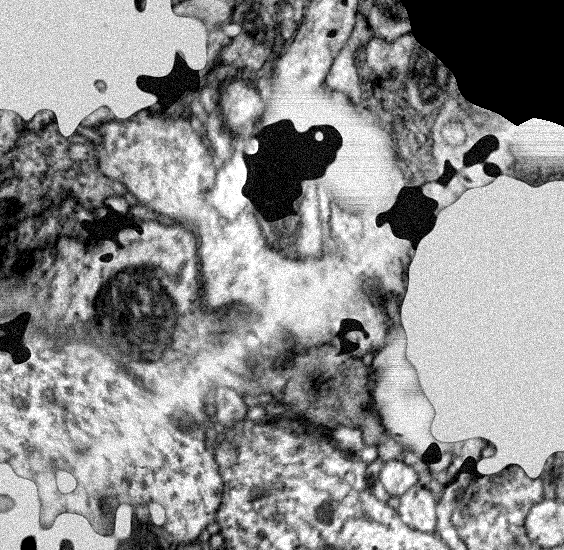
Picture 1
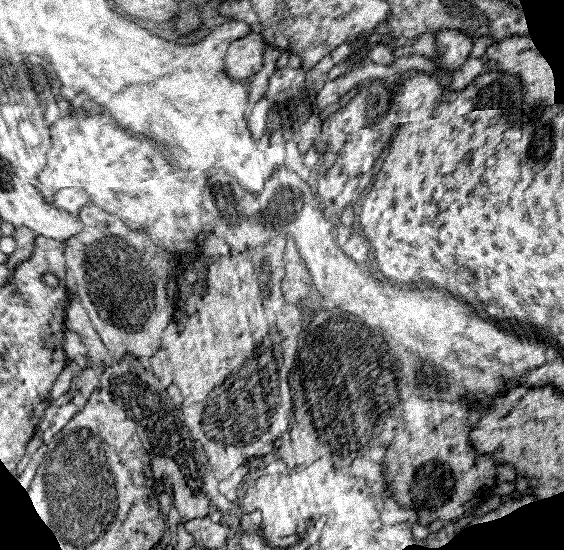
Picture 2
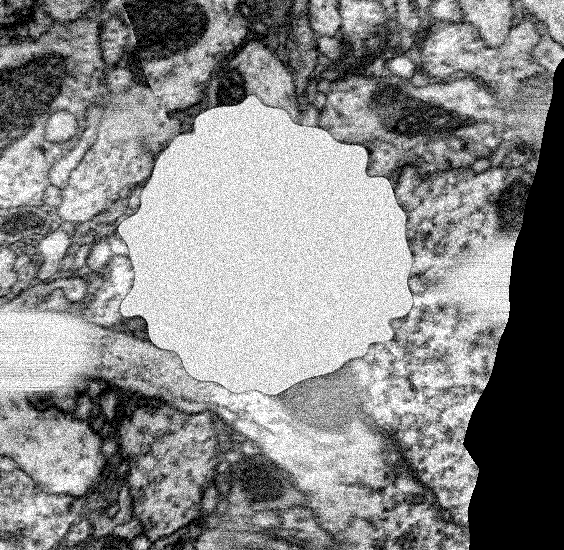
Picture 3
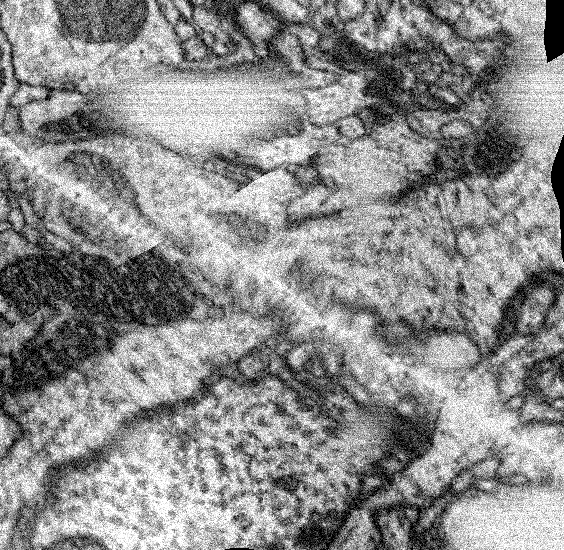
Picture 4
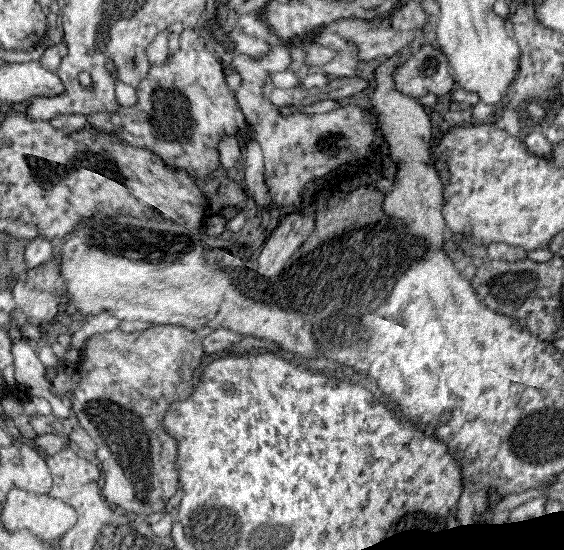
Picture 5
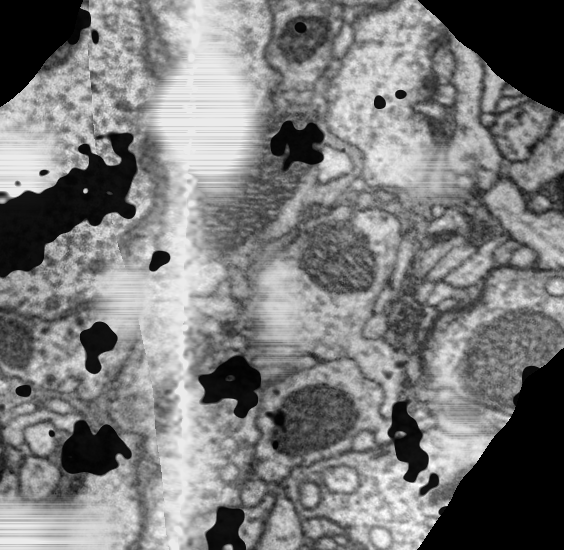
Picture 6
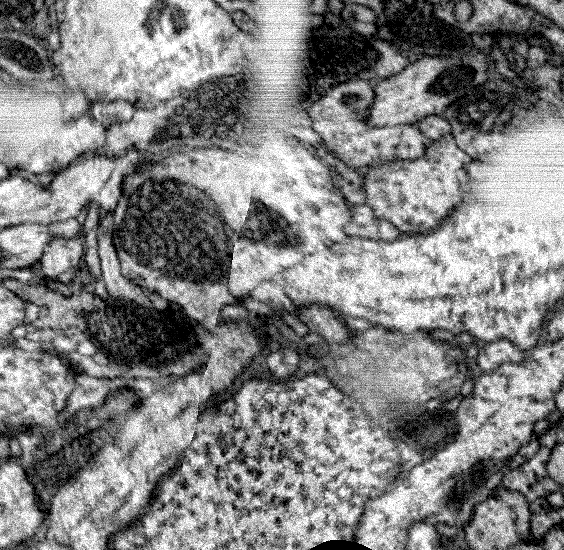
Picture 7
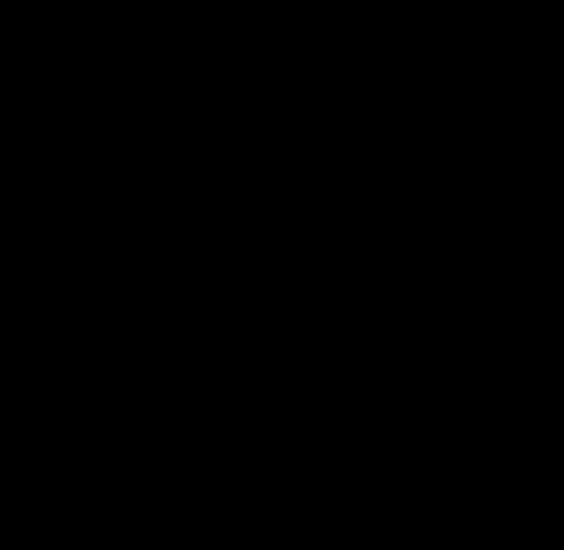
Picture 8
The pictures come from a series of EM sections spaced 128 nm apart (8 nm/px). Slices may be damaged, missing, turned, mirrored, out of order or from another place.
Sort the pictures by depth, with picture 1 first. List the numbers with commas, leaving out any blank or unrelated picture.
1, 3, 5, 6, 2, 4, 7

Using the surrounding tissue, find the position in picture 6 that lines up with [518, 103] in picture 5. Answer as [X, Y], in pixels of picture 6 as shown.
[469, 131]

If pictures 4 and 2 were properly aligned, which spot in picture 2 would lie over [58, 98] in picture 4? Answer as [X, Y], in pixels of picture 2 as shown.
[166, 485]

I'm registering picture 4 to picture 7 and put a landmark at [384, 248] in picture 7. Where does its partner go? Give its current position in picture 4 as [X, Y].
[340, 213]

